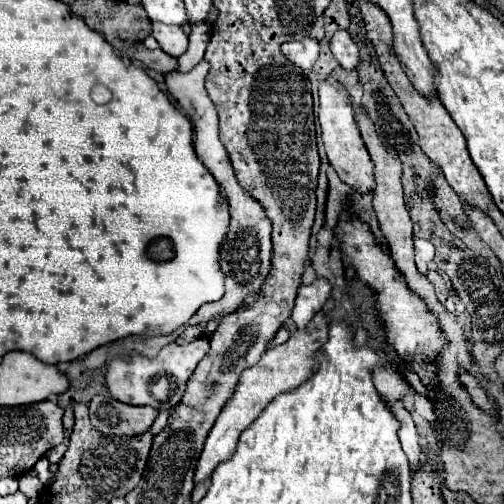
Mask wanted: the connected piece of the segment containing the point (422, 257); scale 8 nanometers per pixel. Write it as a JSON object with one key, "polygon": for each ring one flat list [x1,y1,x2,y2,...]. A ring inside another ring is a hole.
{"polygon":[[414,240,414,248,416,248,416,266,420,270,420,274,428,274,428,262,434,258,434,246,428,240]]}

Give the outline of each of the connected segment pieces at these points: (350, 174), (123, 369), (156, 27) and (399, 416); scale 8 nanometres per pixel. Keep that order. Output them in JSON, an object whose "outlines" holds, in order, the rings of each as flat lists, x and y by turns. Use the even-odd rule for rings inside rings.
{"outlines":[[[328,82,320,84,320,126,322,126,322,140,324,148,328,154,328,160,340,180,348,184,352,190,366,194,372,192,376,186,374,182,374,164,370,160,370,154,362,142,362,136,358,132,356,120,354,120,354,110,348,102,348,90,344,86,330,86]],[[200,336,194,342,184,344,184,346,166,344,160,348,160,352,154,358,140,356,140,354,130,354,128,358,114,356,112,360,108,360,104,378,106,378,106,384,108,384,112,398,116,398,124,404,152,406,156,410,170,410,182,400,188,378,192,376,198,362,208,354,208,350,210,350,210,340,206,336],[164,378,166,378,166,396,156,396,154,388]],[[152,22,152,36,158,40,160,48,174,58,182,56,188,48,188,36,180,26]],[[382,396,382,400,386,400,388,408,392,410,392,414,396,416,396,420,400,422,400,430,398,430,398,438,402,442,402,450,406,452,410,464,412,464,412,470,420,464,420,458,424,458,422,454,422,448,418,444,418,432,416,432,416,426,414,426,414,420,410,416,410,412,404,408,404,404,400,400,388,400]]]}

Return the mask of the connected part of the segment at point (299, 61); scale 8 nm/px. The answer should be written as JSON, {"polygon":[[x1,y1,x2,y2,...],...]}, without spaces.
{"polygon":[[302,38,300,42,282,44,282,54,302,70,312,70,318,58,318,42,312,38]]}

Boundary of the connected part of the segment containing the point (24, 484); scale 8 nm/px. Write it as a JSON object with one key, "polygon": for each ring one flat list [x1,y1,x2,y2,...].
{"polygon":[[22,476,20,478,20,492,26,494,28,498,36,498,40,492,42,492,42,482,38,478,32,478,32,476]]}

